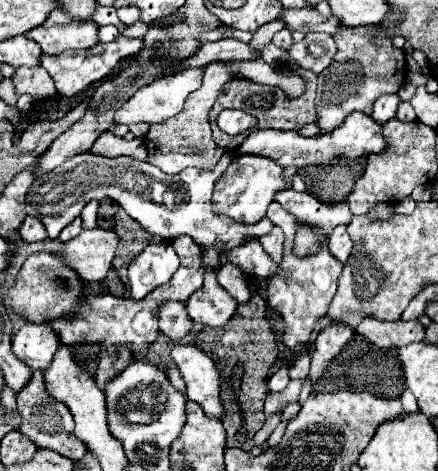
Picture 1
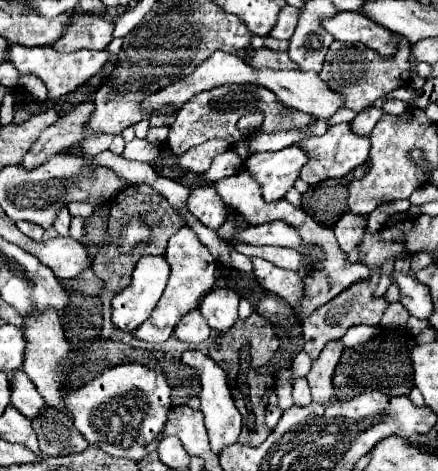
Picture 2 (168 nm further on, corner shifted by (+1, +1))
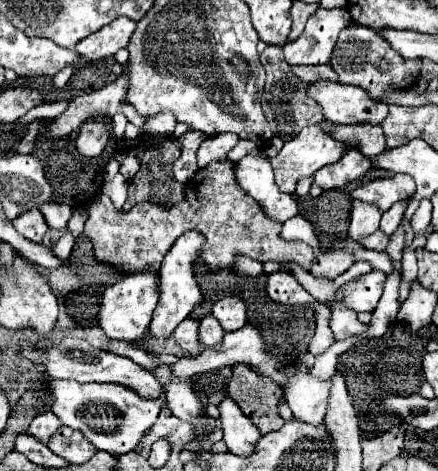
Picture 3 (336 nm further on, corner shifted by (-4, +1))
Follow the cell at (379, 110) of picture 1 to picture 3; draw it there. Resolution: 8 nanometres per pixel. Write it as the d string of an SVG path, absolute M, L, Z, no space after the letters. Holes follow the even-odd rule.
M335 125L335 129L331 131L335 135L335 139L345 139L349 143L357 143L363 155L375 157L379 153L385 151L385 137L383 137L383 129L381 125Z

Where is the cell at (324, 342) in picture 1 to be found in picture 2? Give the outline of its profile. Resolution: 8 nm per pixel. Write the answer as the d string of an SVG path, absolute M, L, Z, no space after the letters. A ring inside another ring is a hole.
M340 341L328 343L326 349L320 353L320 357L314 361L310 373L308 373L308 383L312 389L312 401L316 403L332 403L336 401L334 387L332 387L332 375L334 369L340 361Z

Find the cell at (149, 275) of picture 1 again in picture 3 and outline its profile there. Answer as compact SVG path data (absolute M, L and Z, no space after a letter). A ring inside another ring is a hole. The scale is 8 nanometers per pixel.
M147 267L143 271L123 275L119 283L111 285L103 293L103 303L99 311L99 325L103 327L105 335L111 339L123 339L127 343L139 341L153 317L153 311L159 301L159 271L153 267Z

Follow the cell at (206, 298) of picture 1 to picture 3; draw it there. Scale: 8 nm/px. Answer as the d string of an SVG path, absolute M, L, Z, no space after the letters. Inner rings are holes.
M225 295L213 305L213 317L221 323L223 331L237 331L247 321L247 309L239 297Z

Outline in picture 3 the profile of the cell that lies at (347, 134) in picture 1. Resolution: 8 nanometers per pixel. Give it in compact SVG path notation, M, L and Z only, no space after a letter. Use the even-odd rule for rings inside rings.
M347 149L337 163L321 167L313 175L313 179L323 191L327 191L327 189L343 187L345 183L359 179L369 169L371 169L371 159L369 157L365 157L359 149Z

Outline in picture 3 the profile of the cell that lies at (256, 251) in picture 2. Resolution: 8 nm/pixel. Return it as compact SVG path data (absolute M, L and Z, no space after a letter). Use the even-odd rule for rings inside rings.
M229 159L201 169L187 183L185 193L185 201L173 205L171 209L163 209L153 203L137 203L127 213L115 211L113 201L105 193L99 193L91 203L83 231L83 235L93 241L95 257L103 263L123 267L129 273L141 271L141 267L159 267L175 239L189 229L197 229L207 239L201 257L213 269L229 267L235 255L263 259L261 263L297 263L305 271L313 265L313 251L309 251L305 243L283 241L279 237L281 223L269 219L261 207L257 207L257 203L253 203L253 199L237 187L237 181L233 179L233 163Z

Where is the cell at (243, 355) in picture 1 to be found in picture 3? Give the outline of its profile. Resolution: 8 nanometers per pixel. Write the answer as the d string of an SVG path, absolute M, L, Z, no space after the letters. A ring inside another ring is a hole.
M237 363L235 367L231 367L233 375L229 379L229 395L235 399L235 403L239 405L239 409L253 421L253 425L261 431L261 435L269 433L269 431L277 431L281 429L281 425L285 423L277 411L275 411L275 405L277 401L283 397L283 389L279 383L275 383L271 377L265 377L261 373L257 373L251 365L243 365L243 363Z

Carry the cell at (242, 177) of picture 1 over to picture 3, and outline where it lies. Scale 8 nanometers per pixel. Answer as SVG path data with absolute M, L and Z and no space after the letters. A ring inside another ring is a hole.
M329 123L327 125L311 125L311 127L305 127L295 139L285 141L283 149L275 157L269 157L269 163L273 165L273 171L275 171L275 183L277 183L277 187L279 187L281 193L293 193L299 179L311 177L323 165L335 163L343 155L345 149L355 147L351 143L343 143L343 141L333 139L329 135L329 129L331 129Z

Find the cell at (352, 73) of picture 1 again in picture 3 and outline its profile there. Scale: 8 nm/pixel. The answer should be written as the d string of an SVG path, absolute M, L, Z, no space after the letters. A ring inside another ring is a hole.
M355 23L341 31L329 65L339 75L339 83L359 85L371 97L379 97L383 93L391 93L397 89L407 91L417 83L421 73L421 59L401 59L401 55L397 55L379 35L373 35L369 27Z

